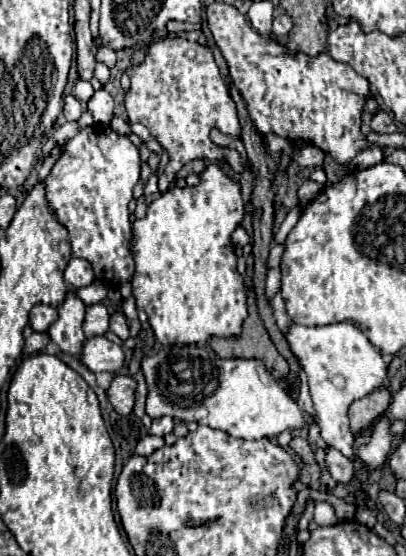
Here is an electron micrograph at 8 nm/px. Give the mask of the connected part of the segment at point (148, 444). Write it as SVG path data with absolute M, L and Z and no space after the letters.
M145 436L145 438L139 440L135 452L137 452L139 456L149 456L149 454L153 454L155 450L159 450L163 444L165 444L165 442L163 442L161 436Z

